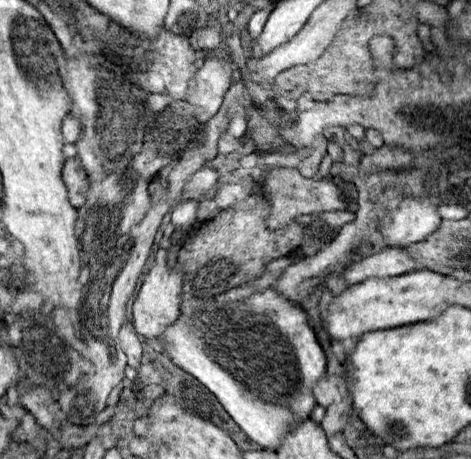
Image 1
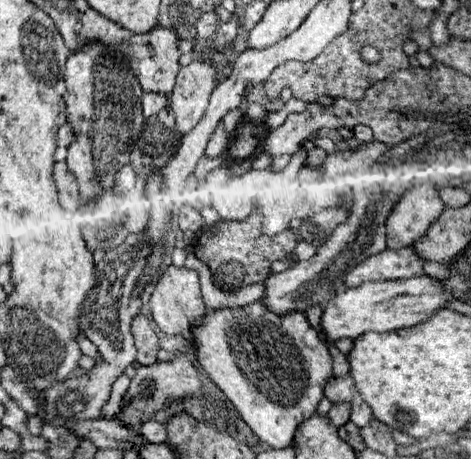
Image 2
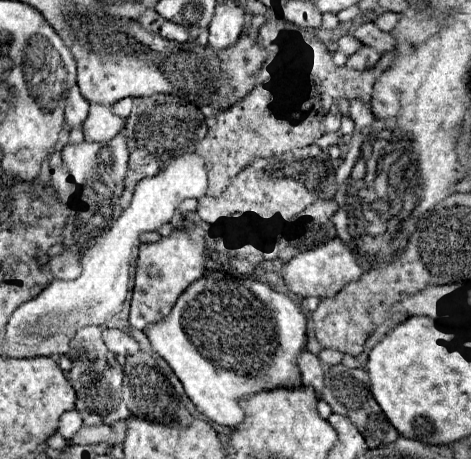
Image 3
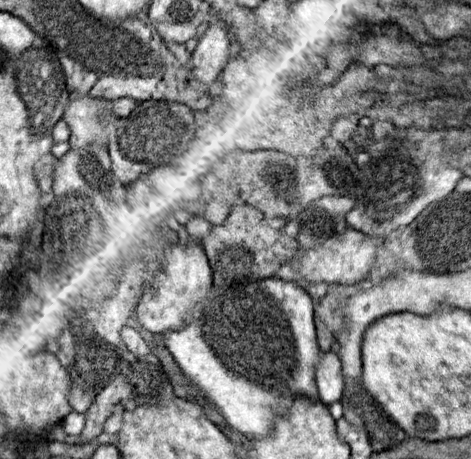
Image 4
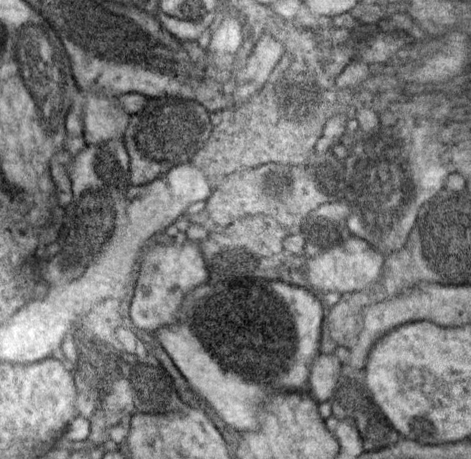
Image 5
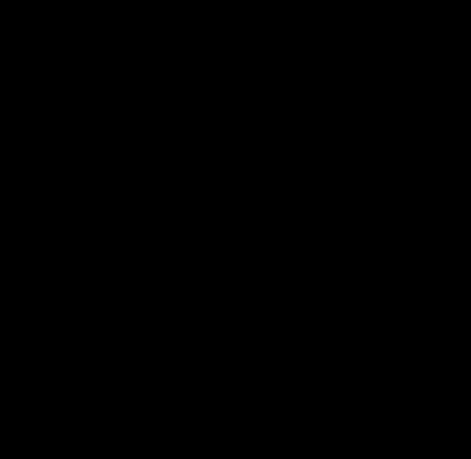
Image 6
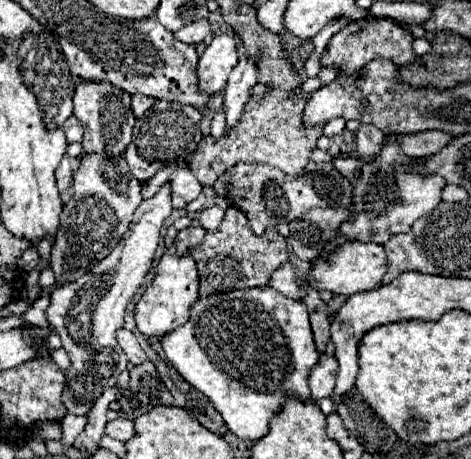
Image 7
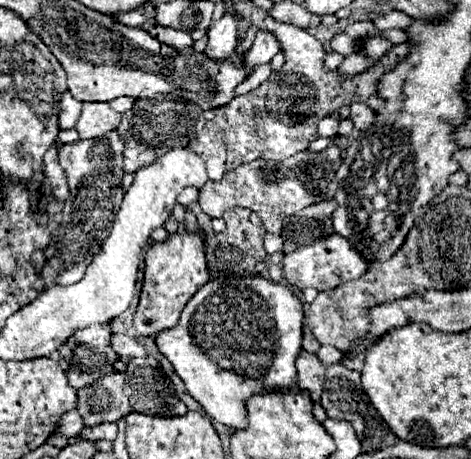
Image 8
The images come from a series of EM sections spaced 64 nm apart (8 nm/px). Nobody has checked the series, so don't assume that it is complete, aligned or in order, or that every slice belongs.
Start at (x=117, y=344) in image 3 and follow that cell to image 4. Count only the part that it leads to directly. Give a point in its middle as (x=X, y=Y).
(x=136, y=345)

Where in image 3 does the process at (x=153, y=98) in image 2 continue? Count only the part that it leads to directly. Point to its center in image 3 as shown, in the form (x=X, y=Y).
(x=123, y=108)

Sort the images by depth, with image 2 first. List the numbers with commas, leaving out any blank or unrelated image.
2, 1, 7, 4, 5, 8, 3

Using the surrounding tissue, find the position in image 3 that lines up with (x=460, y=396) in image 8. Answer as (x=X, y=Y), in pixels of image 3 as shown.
(x=460, y=392)

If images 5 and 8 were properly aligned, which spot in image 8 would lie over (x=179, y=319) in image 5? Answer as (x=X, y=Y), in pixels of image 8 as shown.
(x=181, y=326)

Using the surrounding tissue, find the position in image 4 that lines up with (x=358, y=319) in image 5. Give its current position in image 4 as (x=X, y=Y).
(x=345, y=312)

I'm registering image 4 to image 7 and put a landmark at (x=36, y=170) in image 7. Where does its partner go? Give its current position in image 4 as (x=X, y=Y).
(x=19, y=171)

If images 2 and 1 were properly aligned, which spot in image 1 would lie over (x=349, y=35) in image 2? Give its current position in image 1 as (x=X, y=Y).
(x=356, y=29)

